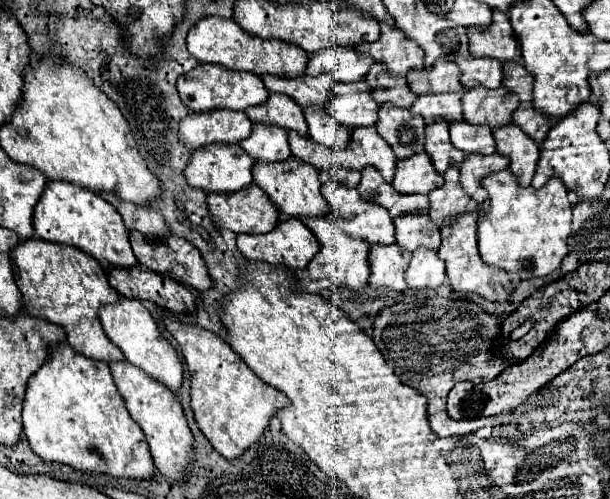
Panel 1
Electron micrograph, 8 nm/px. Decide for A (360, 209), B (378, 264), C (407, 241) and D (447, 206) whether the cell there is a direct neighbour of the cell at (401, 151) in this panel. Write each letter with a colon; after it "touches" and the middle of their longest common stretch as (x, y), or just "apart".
A: apart
B: apart
C: apart
D: apart

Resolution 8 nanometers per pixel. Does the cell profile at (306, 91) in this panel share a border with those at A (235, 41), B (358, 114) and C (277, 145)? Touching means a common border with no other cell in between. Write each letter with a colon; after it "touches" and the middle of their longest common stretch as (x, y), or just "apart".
A: touches (282, 77)
B: touches (328, 100)
C: apart

